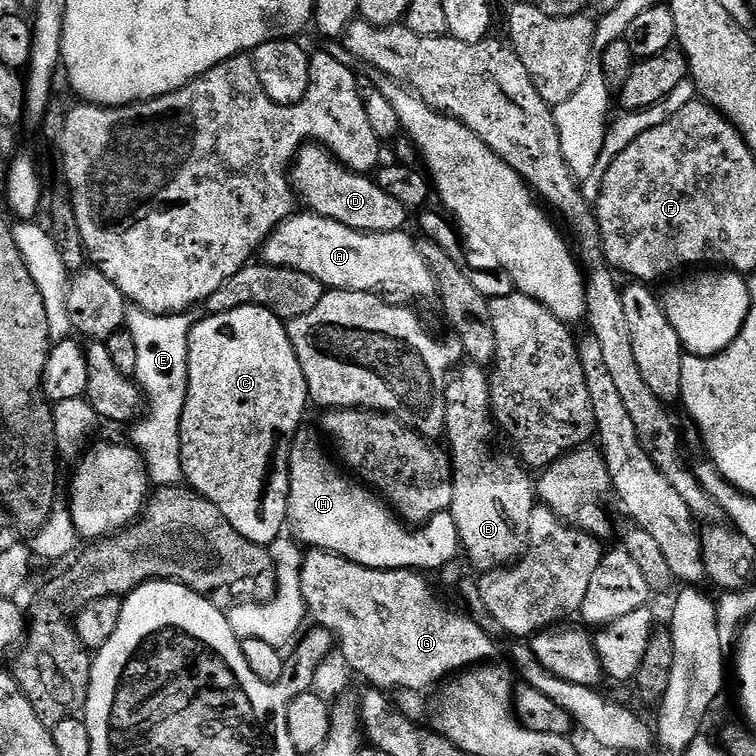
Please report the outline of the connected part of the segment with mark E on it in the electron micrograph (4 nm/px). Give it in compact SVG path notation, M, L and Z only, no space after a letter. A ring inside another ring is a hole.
M135 306L128 310L126 331L138 346L134 379L146 401L146 411L131 425L130 444L144 460L148 479L156 486L176 486L184 480L180 465L180 419L188 389L188 335L194 323L190 317L188 314L152 316Z

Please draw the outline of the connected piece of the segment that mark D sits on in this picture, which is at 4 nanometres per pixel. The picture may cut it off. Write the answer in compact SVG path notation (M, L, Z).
M309 142L296 153L290 169L292 191L299 203L304 204L309 213L334 222L342 222L350 230L386 234L398 232L405 227L410 216L409 209L402 206L395 198L390 198L386 190L377 186L371 175L351 172L345 168L323 144Z

